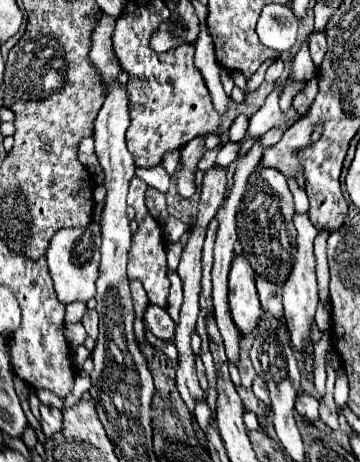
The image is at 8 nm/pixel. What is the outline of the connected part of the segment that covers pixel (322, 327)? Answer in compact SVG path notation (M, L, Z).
M319 303L315 313L315 323L320 331L326 331L329 327L330 312Z

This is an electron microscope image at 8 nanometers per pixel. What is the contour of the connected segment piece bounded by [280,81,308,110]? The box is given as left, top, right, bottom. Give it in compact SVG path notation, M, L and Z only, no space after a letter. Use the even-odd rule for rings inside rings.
M292 81L287 83L285 91L280 97L280 108L287 110L291 107L293 98L305 87L308 81ZM290 101L290 102L289 102Z

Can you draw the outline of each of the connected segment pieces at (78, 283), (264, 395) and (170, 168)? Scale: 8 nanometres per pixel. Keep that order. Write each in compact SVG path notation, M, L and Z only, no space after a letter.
M91 221L85 227L75 229L59 229L49 243L47 249L47 265L55 283L55 291L59 301L73 303L73 301L89 301L95 297L95 281L99 277L99 223Z
M255 377L255 381L253 381L253 393L255 393L255 397L257 397L259 401L263 401L265 405L271 403L269 393L267 393L267 385L265 385L265 381L263 381L261 377Z
M169 151L169 153L163 157L163 167L165 167L165 171L167 171L169 175L175 175L175 171L177 171L177 167L179 167L179 157L181 157L179 151Z

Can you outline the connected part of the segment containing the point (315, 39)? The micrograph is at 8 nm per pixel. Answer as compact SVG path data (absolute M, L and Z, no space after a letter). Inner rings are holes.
M313 31L313 33L309 35L309 49L311 49L313 63L319 67L323 55L325 55L325 51L327 51L327 43L325 43L325 33L323 33L323 31Z

